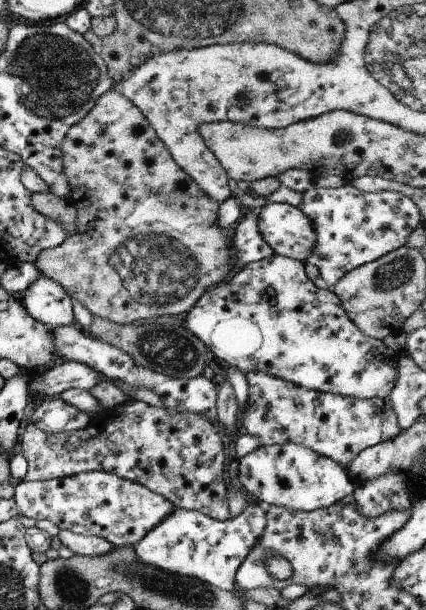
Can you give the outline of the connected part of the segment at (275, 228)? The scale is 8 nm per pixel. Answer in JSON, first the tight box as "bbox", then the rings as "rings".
{"bbox":[257,203,316,261],"rings":[[[267,203],[261,210],[257,211],[260,216],[258,218],[258,227],[260,228],[263,238],[268,245],[274,250],[275,254],[291,257],[295,260],[306,261],[308,256],[316,245],[316,232],[311,219],[299,208],[291,206],[287,203]]]}

